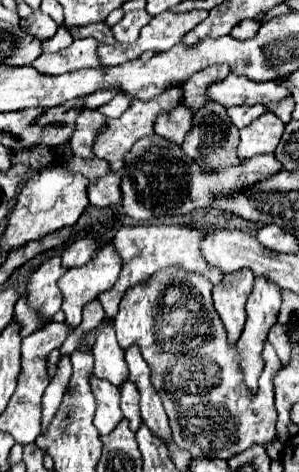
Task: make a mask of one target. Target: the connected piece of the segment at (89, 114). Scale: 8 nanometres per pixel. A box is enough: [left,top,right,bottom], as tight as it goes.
[71,110,105,158]

